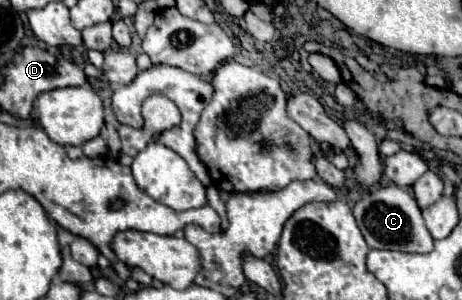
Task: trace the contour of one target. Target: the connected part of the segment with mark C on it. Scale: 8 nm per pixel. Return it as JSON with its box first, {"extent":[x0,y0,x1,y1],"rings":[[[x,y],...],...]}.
{"extent":[352,186,432,252],"rings":[[[398,186],[378,188],[366,194],[366,198],[358,200],[352,208],[356,224],[368,242],[370,248],[376,250],[400,250],[400,252],[430,252],[432,250],[432,236],[422,220],[420,208],[412,194]]]}

